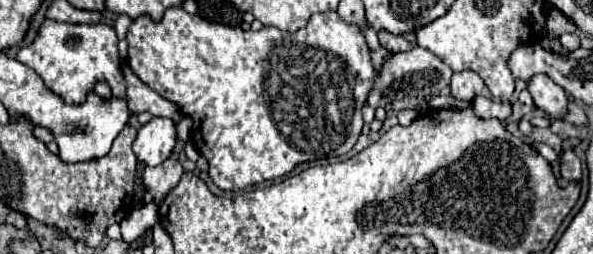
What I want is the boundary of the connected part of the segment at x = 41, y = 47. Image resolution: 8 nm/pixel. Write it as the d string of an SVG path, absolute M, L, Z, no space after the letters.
M46 18L36 40L18 52L18 60L36 70L46 86L68 104L84 102L86 92L90 92L98 80L106 80L114 96L126 96L126 80L118 58L118 38L108 24L64 24Z

